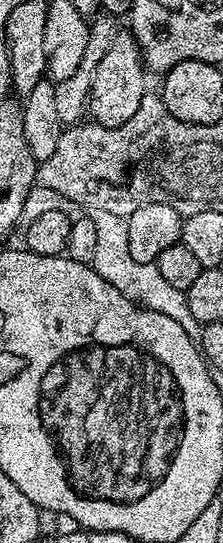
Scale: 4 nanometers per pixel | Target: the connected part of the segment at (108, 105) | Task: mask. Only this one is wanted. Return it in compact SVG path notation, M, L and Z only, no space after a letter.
M117 32L114 43L110 43L110 51L102 55L102 63L98 63L98 71L94 71L87 116L95 124L107 129L117 129L119 125L126 123L126 119L134 119L134 111L138 111L138 103L142 103L146 92L144 76L146 70L140 44L131 32Z

